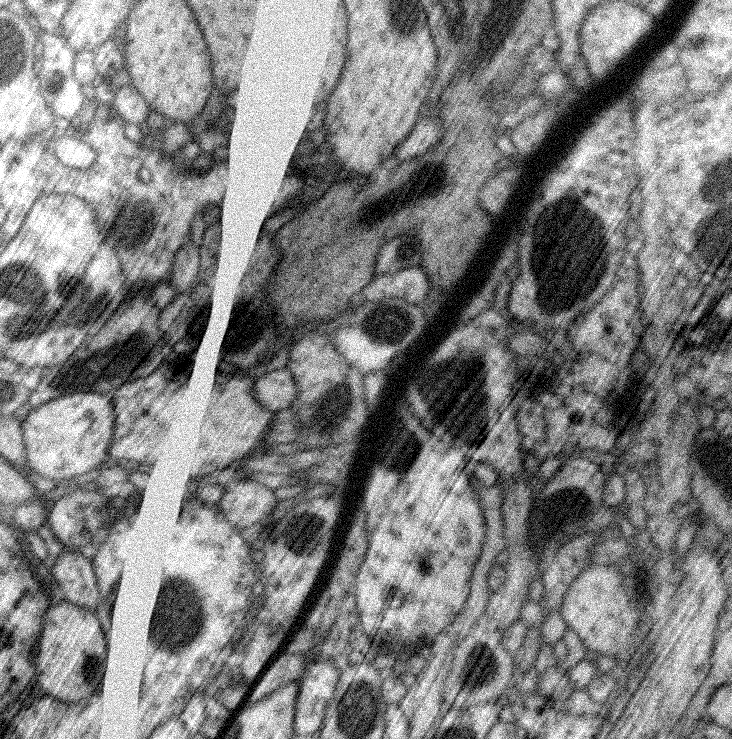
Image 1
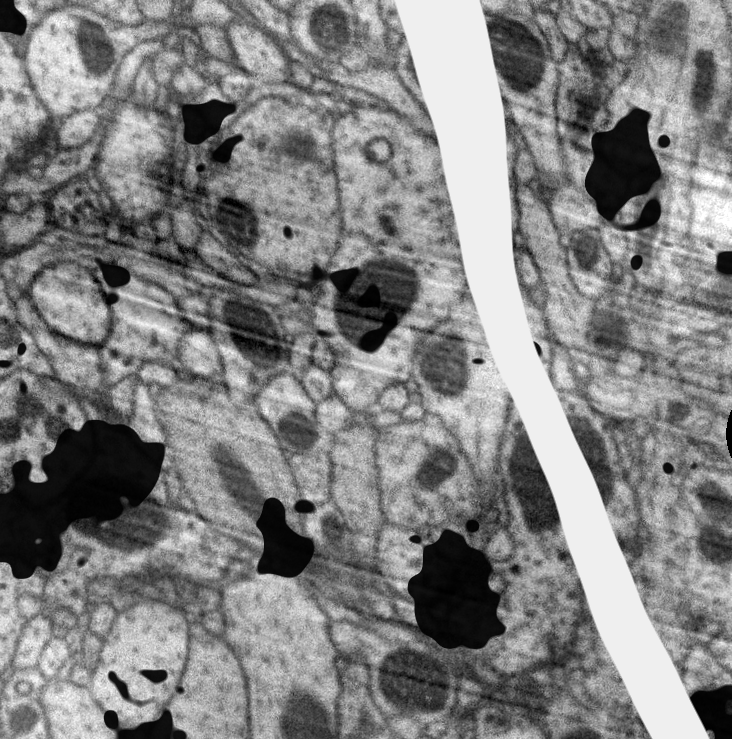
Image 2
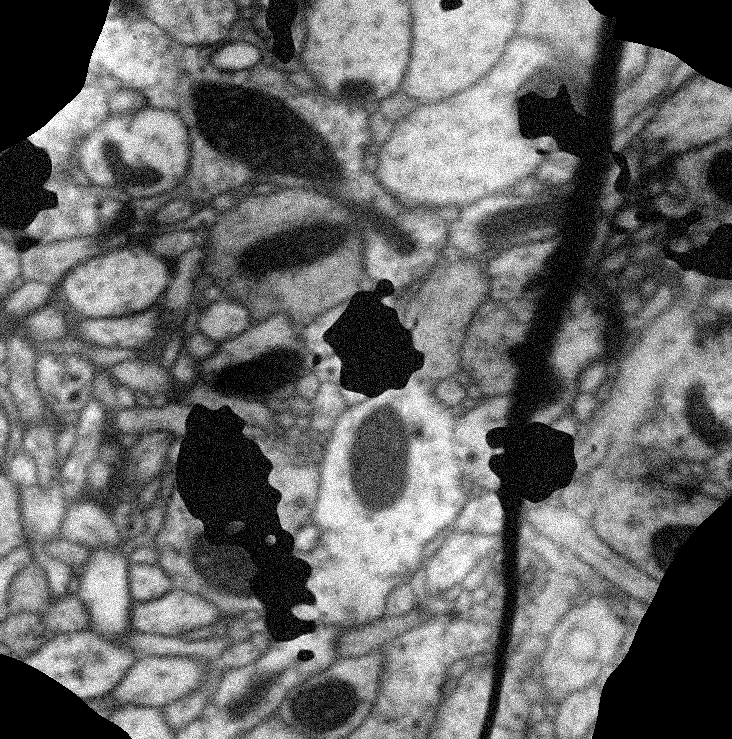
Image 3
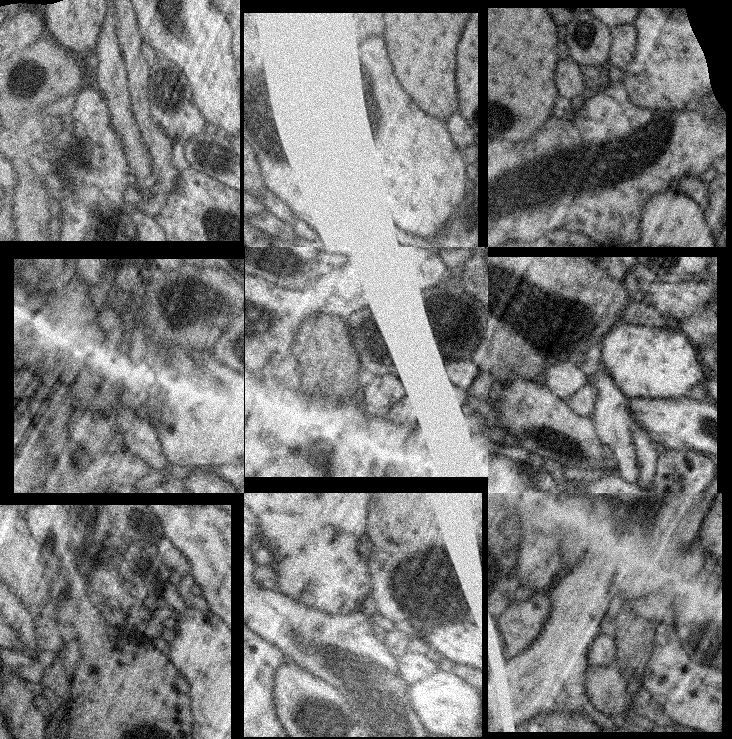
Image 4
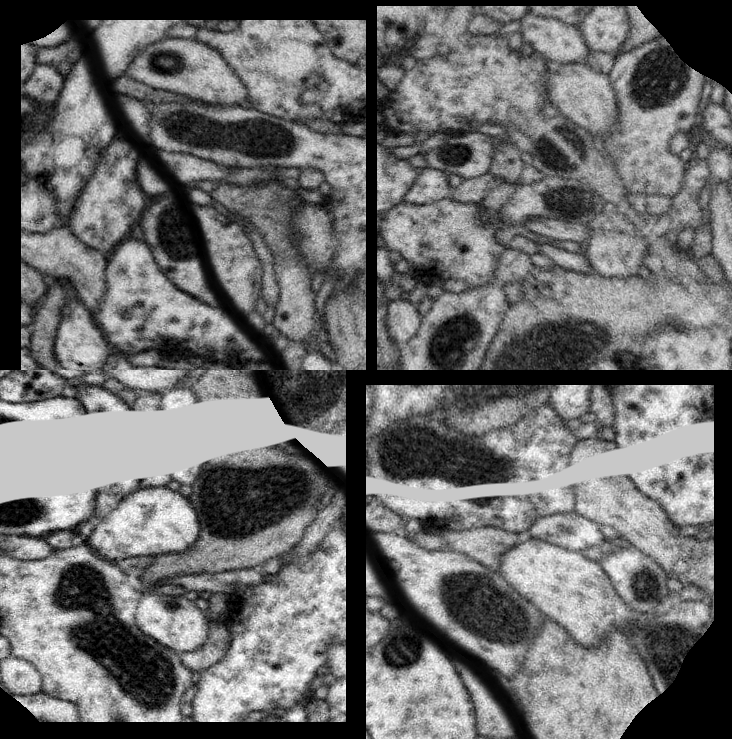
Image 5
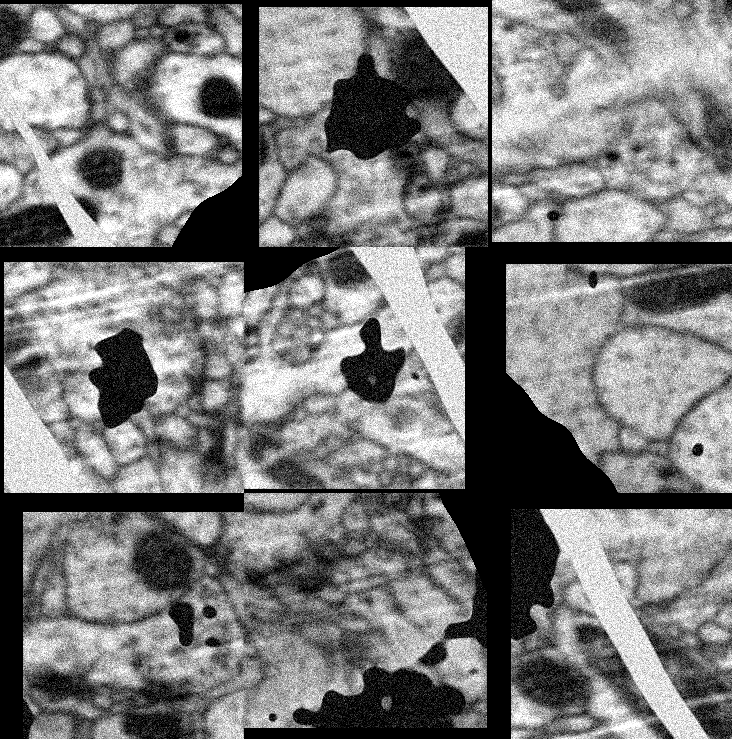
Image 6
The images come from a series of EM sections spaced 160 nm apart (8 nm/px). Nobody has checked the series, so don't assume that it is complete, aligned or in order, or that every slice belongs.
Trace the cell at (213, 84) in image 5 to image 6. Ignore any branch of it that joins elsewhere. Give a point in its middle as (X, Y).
(423, 600)

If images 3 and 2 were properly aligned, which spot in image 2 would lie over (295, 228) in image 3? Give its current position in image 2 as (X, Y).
(194, 453)

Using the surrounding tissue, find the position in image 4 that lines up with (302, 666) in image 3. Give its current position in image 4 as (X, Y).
(340, 672)

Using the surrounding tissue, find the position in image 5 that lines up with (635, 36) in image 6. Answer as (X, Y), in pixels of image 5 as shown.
(578, 314)

